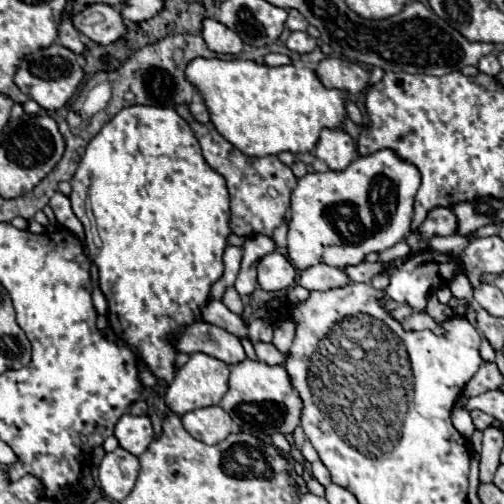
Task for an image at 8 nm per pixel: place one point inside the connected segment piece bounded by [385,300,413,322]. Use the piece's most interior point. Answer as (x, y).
(399, 311)

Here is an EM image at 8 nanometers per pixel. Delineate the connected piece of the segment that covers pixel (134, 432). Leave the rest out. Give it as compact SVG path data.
M123 414L119 424L115 426L115 436L121 448L125 448L127 452L135 456L141 456L153 440L151 420L147 416Z

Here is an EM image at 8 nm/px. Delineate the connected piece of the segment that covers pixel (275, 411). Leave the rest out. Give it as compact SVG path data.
M245 358L243 362L231 366L229 376L229 392L223 396L219 406L231 416L231 420L247 434L253 434L257 438L269 438L275 432L281 432L283 436L293 434L293 430L299 424L301 418L301 398L295 392L287 370L283 366L269 366L259 360Z

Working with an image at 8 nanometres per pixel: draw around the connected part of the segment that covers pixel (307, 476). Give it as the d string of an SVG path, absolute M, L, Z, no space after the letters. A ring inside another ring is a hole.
M304 467L302 477L306 482L306 486L309 492L320 497L325 496L325 488L320 483L318 483L316 479L313 479L312 474L307 467Z

